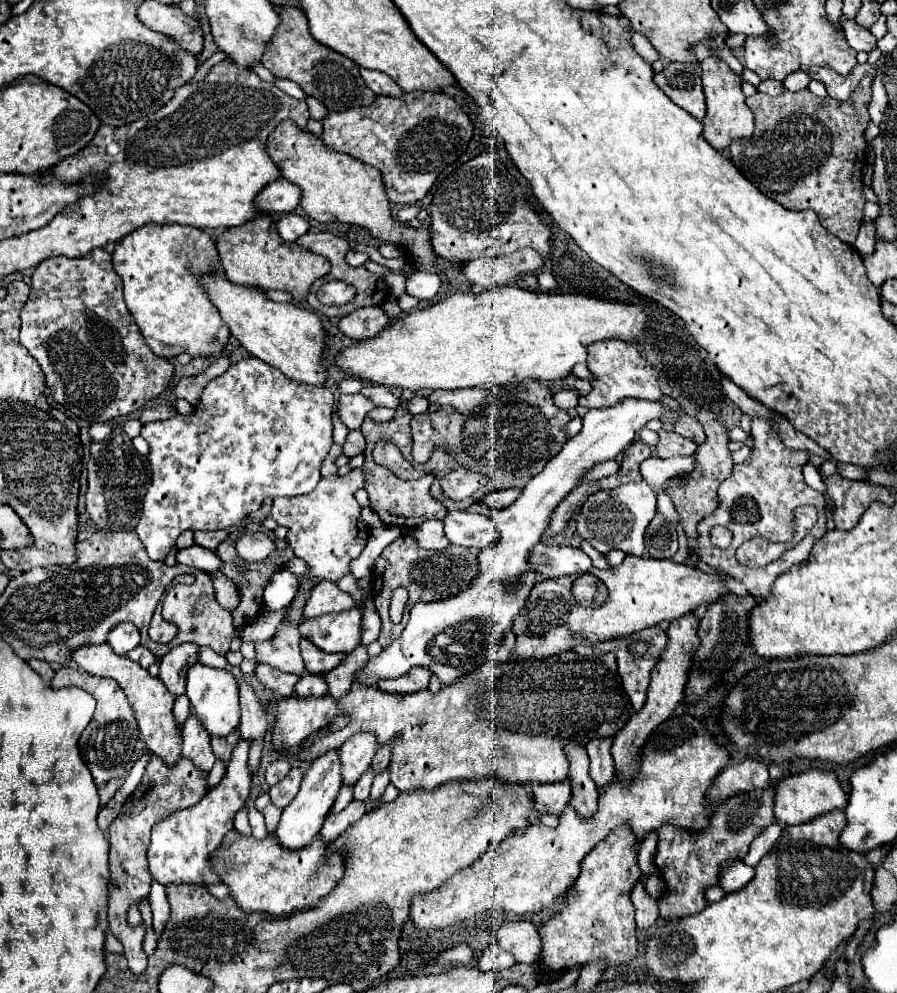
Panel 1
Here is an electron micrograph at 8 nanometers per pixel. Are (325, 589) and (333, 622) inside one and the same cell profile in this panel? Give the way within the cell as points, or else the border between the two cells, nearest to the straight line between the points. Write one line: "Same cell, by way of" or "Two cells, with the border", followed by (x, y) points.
Two cells, with the border (305, 620), (313, 619), (314, 617), (324, 616), (328, 613), (341, 613), (344, 611), (349, 611), (352, 610), (355, 606), (357, 606)

